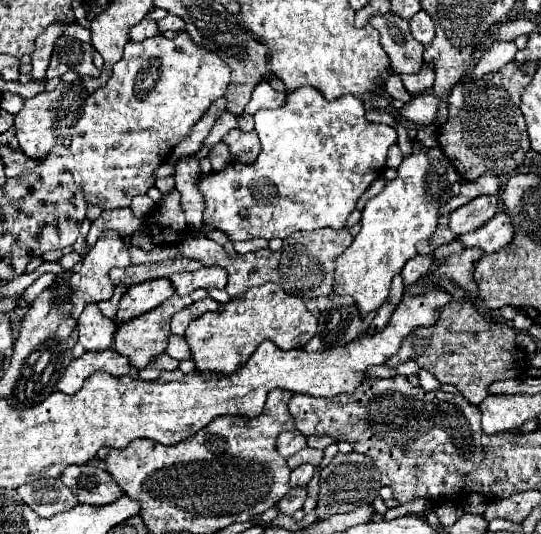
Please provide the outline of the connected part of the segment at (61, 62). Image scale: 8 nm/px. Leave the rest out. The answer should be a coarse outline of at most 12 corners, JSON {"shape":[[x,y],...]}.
{"shape":[[75,37],[57,39],[47,79],[67,71],[97,77],[95,49]]}

